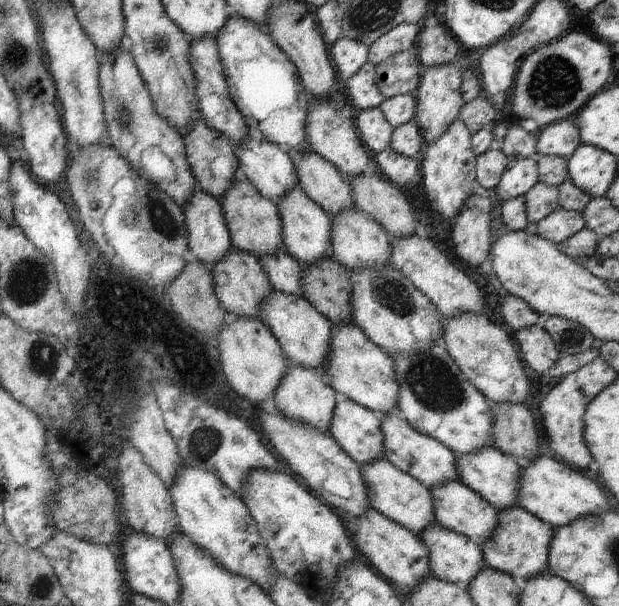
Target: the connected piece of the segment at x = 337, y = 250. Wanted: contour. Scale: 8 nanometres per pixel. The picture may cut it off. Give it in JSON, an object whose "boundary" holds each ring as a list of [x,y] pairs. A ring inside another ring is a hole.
{"boundary":[[[348,208],[331,217],[332,259],[353,270],[362,266],[391,264],[391,245],[389,233],[358,208]]]}

